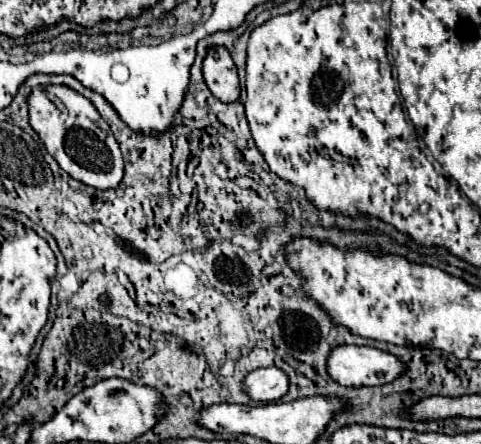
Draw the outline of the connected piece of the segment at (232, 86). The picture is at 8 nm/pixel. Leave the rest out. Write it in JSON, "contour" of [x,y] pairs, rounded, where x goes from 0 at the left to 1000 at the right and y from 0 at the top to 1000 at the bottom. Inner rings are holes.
{"contour":[[[432,106],[420,142],[420,164],[432,200],[449,223],[462,232],[482,232],[495,223],[495,164],[470,106]]]}

